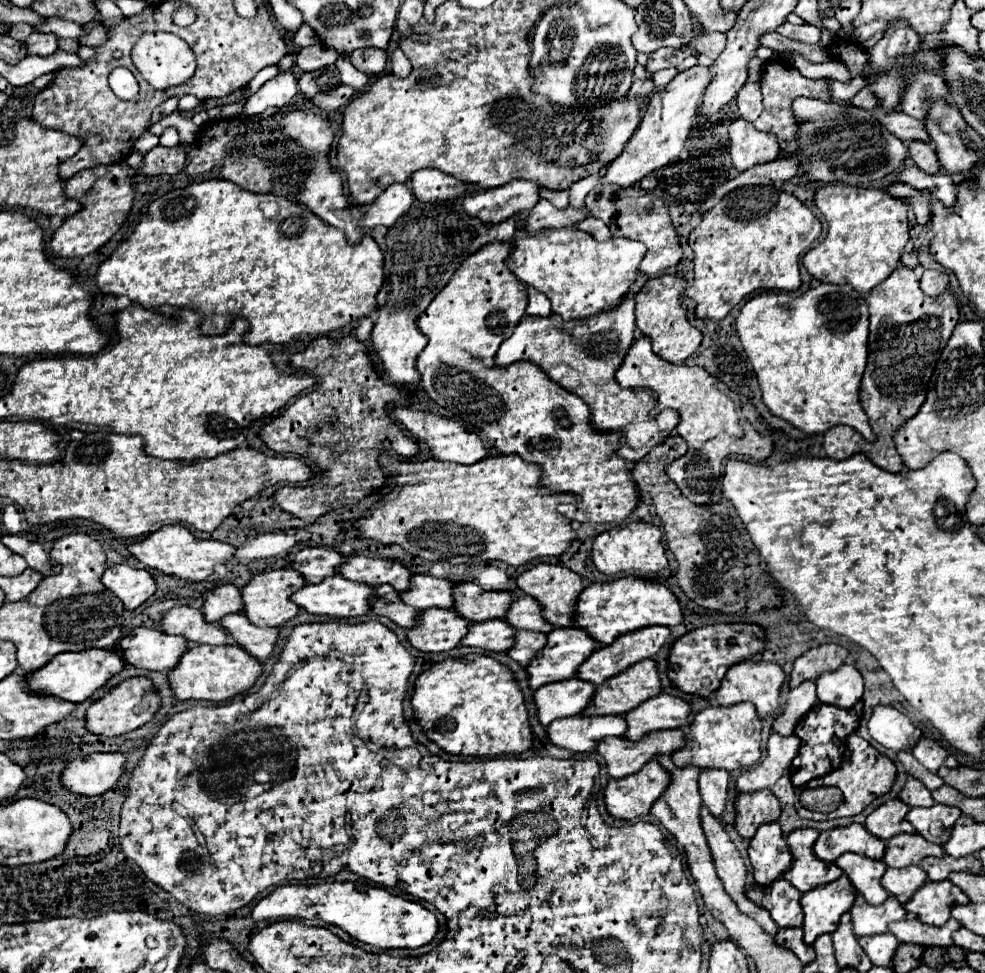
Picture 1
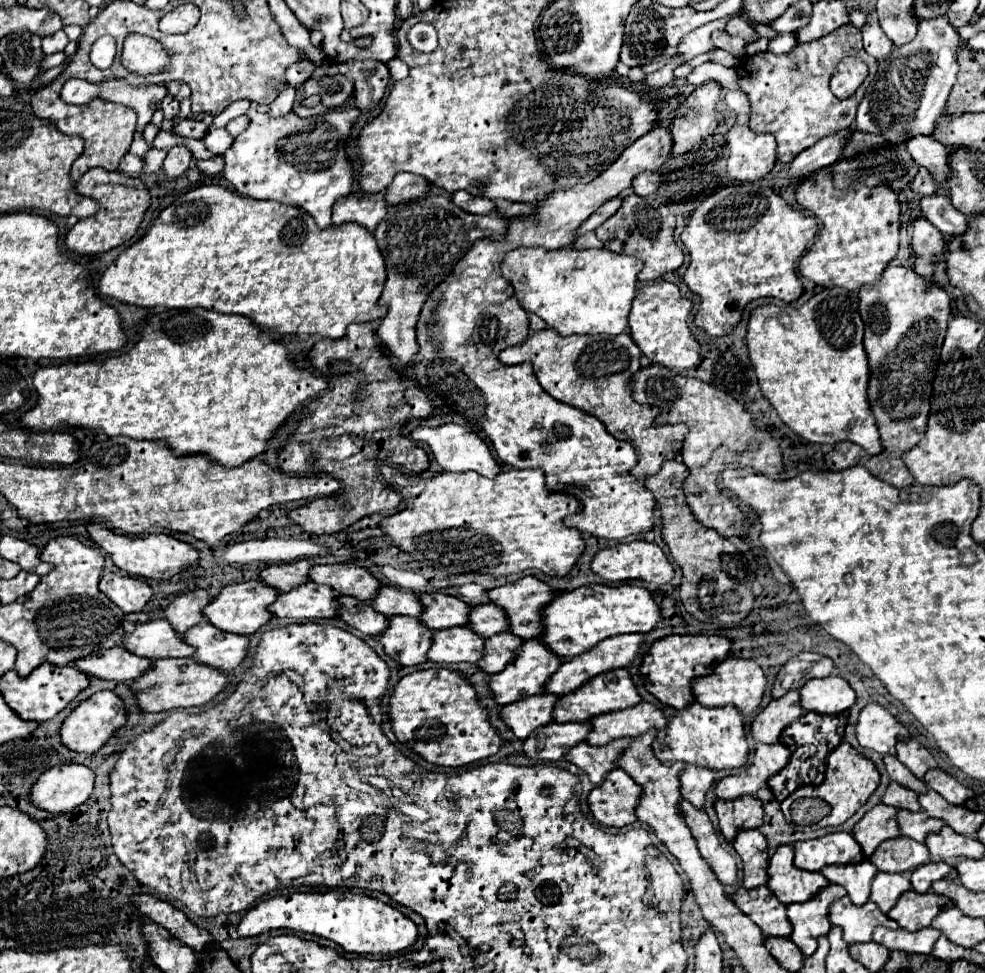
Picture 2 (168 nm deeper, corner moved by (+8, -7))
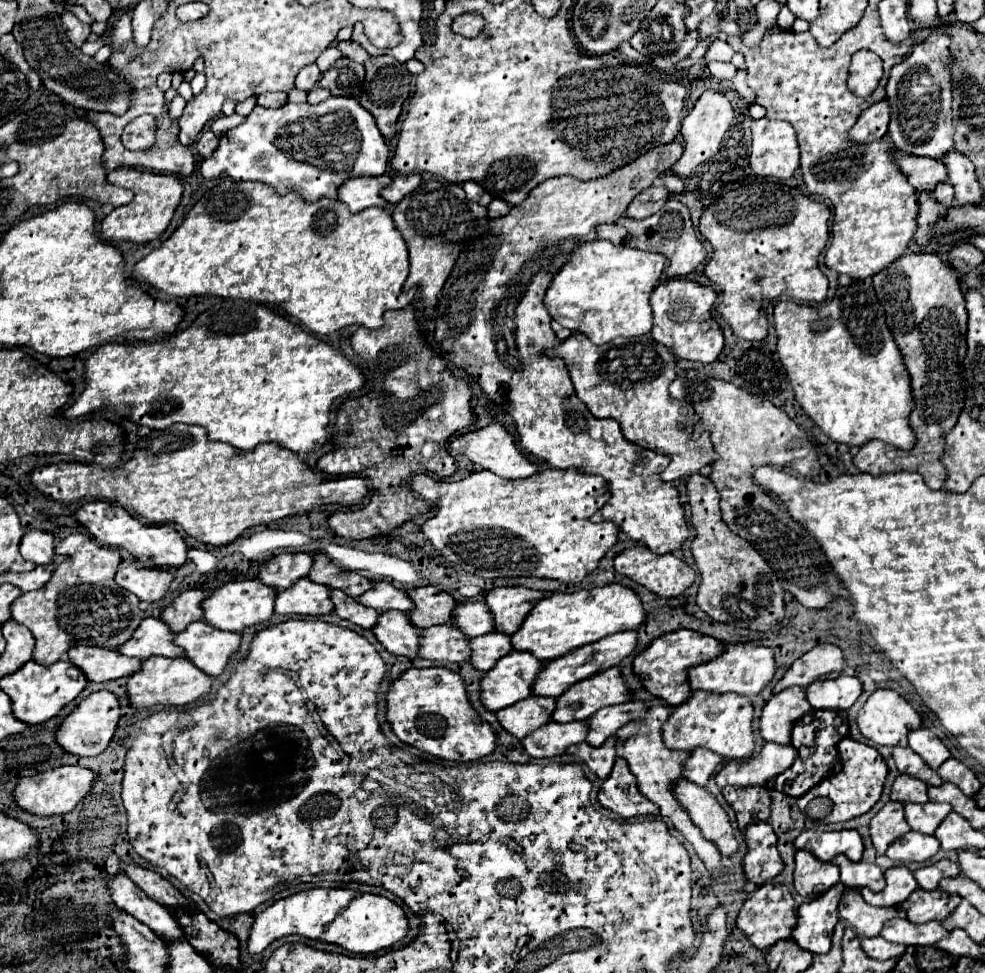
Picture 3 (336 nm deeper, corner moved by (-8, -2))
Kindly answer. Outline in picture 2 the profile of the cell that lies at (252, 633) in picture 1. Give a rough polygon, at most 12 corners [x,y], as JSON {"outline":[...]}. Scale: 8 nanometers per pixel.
{"outline":[[206,621],[182,639],[198,663],[222,673],[246,657],[248,637],[224,633]]}

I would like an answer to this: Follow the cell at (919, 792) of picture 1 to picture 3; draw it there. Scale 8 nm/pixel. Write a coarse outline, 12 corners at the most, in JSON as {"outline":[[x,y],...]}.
{"outline":[[900,774],[890,800],[928,802],[928,786]]}

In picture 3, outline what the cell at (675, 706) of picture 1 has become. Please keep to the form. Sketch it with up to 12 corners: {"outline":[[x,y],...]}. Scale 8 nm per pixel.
{"outline":[[642,700],[598,710],[586,742],[600,746],[626,722],[644,718]]}

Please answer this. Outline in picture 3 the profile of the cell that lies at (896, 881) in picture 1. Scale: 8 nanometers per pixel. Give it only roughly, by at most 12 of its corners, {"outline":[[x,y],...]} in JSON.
{"outline":[[906,866],[888,868],[886,888],[860,890],[872,906],[898,906],[918,888]]}

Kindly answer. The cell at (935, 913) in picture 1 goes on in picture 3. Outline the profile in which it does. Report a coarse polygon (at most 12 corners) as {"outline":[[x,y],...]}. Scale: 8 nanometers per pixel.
{"outline":[[918,888],[898,910],[924,924],[944,920],[962,902],[956,894]]}

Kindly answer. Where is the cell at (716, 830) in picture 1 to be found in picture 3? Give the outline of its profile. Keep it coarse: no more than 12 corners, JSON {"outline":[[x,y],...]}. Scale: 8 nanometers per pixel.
{"outline":[[682,778],[680,804],[704,838],[722,856],[734,856],[738,842],[728,814],[706,788]]}

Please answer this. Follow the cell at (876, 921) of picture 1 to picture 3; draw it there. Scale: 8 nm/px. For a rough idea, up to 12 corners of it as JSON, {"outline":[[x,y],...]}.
{"outline":[[844,890],[840,918],[862,936],[880,936],[898,908],[870,906],[858,890]]}

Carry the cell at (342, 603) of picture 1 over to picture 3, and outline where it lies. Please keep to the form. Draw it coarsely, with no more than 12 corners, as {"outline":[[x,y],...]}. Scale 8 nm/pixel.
{"outline":[[308,578],[278,592],[278,614],[334,612],[330,588]]}

